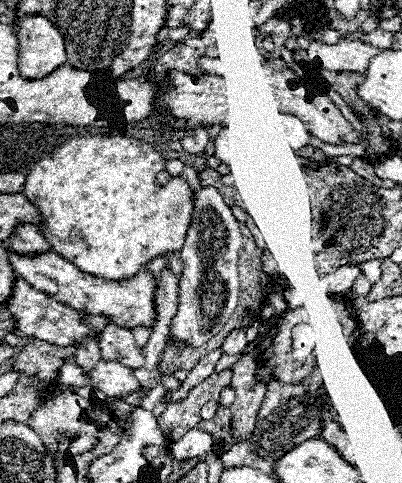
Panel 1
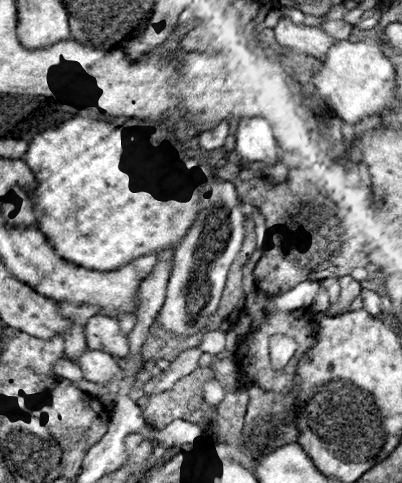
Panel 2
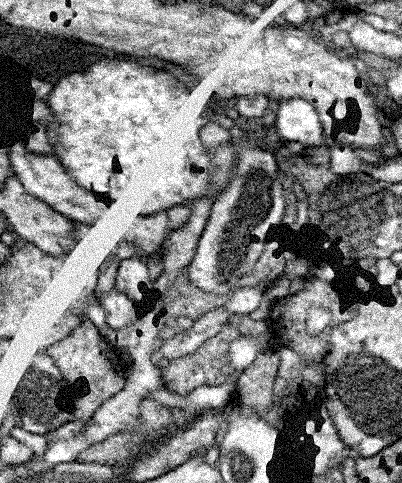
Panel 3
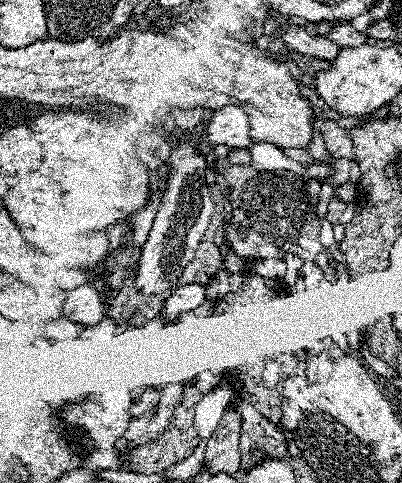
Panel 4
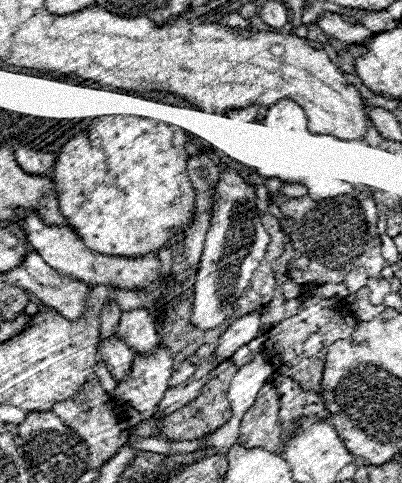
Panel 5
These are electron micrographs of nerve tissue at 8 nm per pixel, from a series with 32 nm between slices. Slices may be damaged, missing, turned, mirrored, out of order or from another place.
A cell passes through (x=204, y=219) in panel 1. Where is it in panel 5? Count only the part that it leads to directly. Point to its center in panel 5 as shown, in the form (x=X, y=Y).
(x=239, y=241)

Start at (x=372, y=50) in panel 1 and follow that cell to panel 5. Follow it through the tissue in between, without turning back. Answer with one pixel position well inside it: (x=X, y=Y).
(x=333, y=24)

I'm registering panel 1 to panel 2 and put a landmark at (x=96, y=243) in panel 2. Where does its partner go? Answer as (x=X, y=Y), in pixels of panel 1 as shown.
(x=106, y=253)

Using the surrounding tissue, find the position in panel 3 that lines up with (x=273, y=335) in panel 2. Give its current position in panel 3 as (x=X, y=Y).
(x=311, y=302)

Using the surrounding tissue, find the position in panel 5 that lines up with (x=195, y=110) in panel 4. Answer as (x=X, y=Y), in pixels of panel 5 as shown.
(x=249, y=106)

